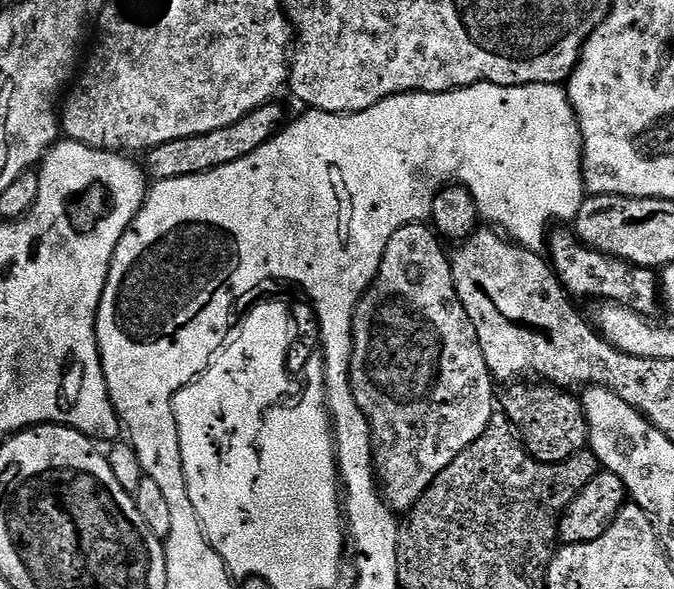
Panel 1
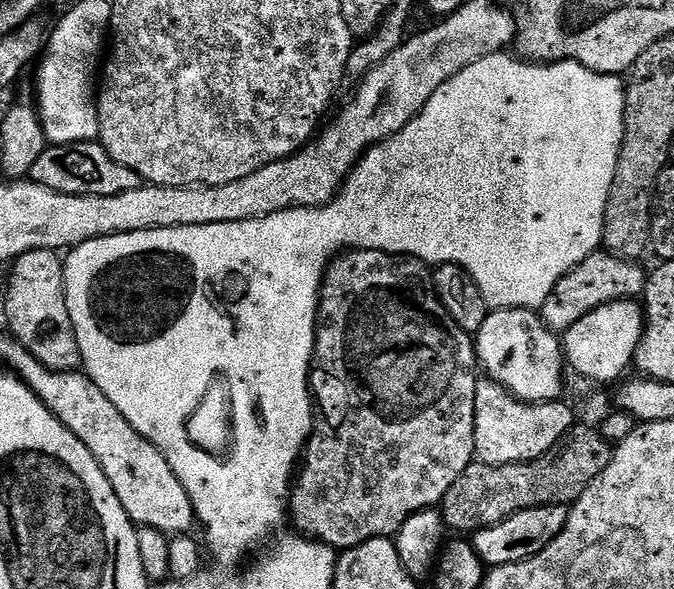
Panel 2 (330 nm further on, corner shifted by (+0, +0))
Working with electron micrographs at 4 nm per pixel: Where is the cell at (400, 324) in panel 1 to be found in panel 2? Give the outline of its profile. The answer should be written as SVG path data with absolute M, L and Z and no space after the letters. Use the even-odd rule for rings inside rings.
M357 248L349 250L336 257L331 264L328 265L328 271L324 274L324 284L320 288L320 306L318 309L318 323L316 326L316 345L314 346L314 354L312 355L312 371L310 373L310 387L315 403L318 407L314 412L314 427L312 429L312 437L308 440L308 447L304 450L304 455L298 465L298 475L295 477L290 493L290 524L292 524L297 533L305 538L320 541L321 544L328 544L334 549L343 550L353 548L354 546L362 546L362 542L373 540L374 538L382 538L383 536L395 537L404 523L412 516L428 509L435 509L437 505L443 501L444 495L450 490L450 486L454 486L454 482L458 482L458 478L467 470L474 462L476 451L474 450L474 398L476 397L476 382L478 379L478 361L476 359L476 345L473 337L466 330L462 330L454 318L446 310L446 306L439 300L438 294L435 292L435 284L432 281L433 273L430 271L429 265L422 260L415 260L412 256L393 256L390 252L379 252L378 250L366 250L365 248Z

